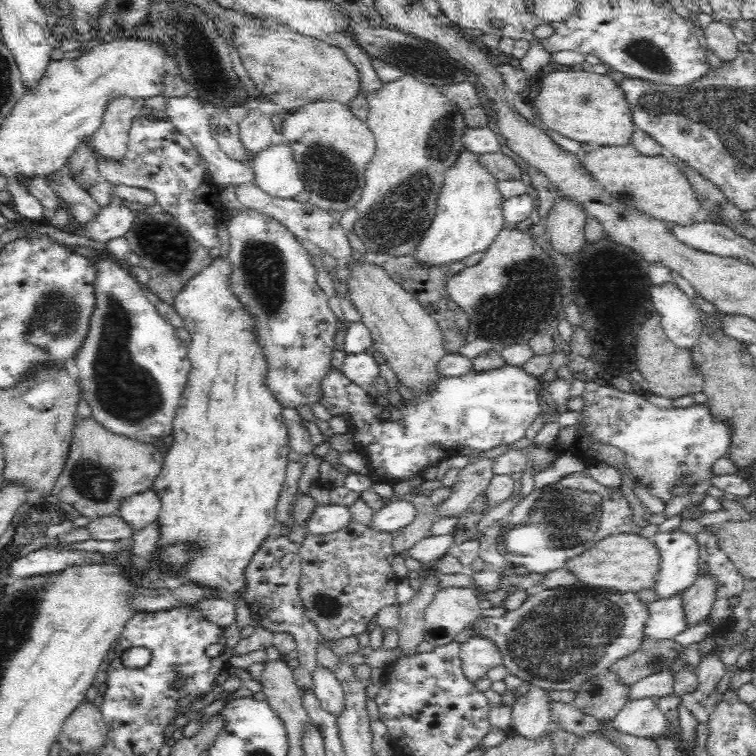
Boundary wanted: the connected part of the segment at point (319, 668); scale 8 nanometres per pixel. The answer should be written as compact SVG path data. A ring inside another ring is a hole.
M316 663L311 675L315 697L335 715L340 710L343 692L333 670Z

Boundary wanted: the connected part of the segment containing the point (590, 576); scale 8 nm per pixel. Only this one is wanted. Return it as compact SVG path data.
M626 531L598 540L592 548L568 558L564 562L564 567L576 577L578 582L587 584L591 588L602 587L612 591L636 592L651 588L659 562L660 557L651 539L648 540L636 533Z

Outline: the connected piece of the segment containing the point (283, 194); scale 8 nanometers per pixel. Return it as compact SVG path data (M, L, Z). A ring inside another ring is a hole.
M277 139L267 150L254 158L251 162L251 171L253 183L270 198L290 200L303 190L302 181L297 175L297 168L290 158L290 149Z

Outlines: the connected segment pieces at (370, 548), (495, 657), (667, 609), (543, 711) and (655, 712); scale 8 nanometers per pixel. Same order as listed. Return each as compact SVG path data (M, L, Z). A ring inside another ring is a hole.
M352 519L338 530L306 535L299 546L301 572L297 584L305 617L317 627L321 641L351 636L363 639L376 614L396 604L399 578L391 570L395 556L392 541L391 533L368 531Z
M469 638L460 644L459 657L465 681L474 687L492 668L502 664L496 647L483 638Z
M680 596L647 605L648 618L642 626L643 640L670 640L686 630Z
M532 688L524 696L517 698L511 712L511 728L516 736L530 742L542 742L551 729L544 690Z
M653 699L628 701L609 722L622 734L656 739L667 732L666 717L653 703Z

